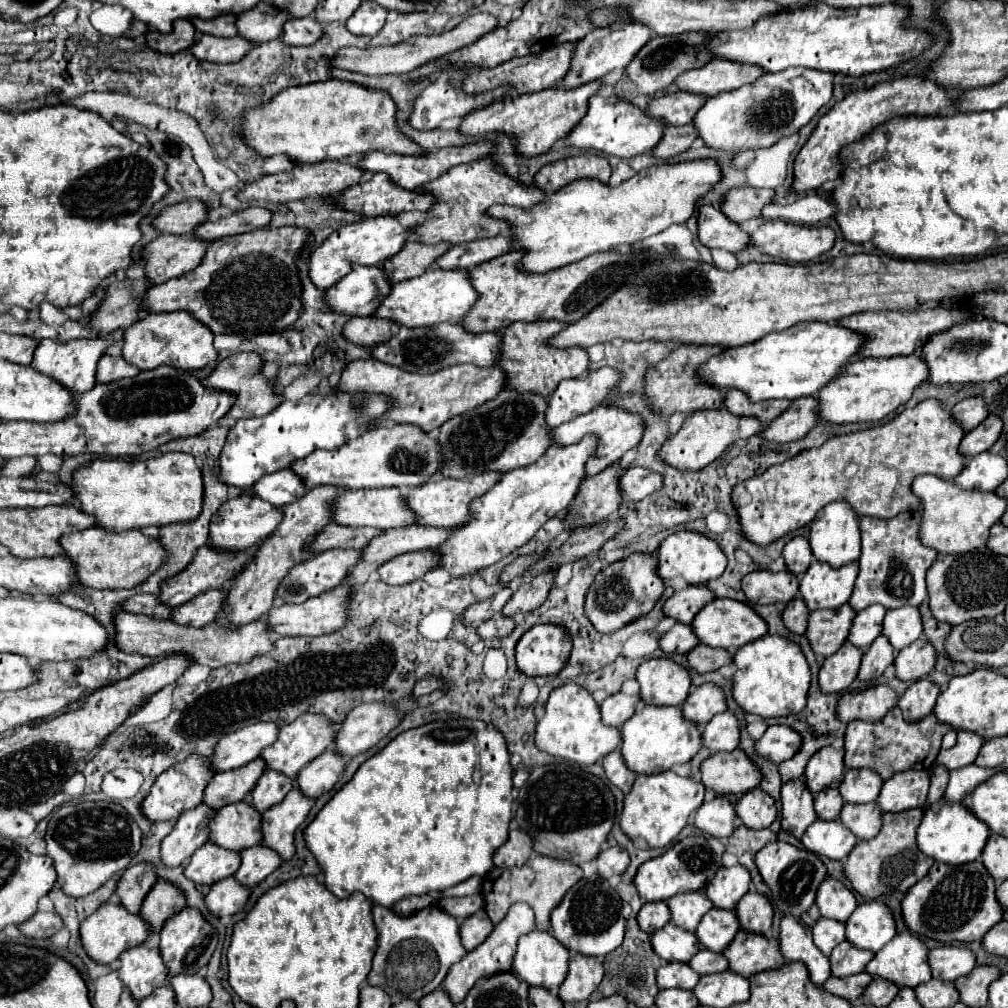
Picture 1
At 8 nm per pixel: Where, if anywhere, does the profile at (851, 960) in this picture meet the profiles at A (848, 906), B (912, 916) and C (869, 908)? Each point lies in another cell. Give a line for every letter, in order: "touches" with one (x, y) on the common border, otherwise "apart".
A: apart
B: apart
C: touches (858, 947)

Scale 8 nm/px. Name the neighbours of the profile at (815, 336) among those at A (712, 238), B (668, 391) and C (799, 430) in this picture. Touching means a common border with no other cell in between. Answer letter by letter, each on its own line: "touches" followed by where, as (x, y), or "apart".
A: apart
B: touches (705, 363)
C: touches (802, 397)

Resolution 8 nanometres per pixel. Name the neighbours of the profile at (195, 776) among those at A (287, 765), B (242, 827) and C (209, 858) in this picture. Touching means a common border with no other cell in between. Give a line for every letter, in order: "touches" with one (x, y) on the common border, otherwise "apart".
A: apart
B: apart
C: apart

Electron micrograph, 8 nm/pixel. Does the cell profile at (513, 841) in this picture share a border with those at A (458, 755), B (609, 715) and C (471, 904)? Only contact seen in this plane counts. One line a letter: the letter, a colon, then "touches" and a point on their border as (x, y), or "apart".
A: touches (497, 848)
B: apart
C: apart

